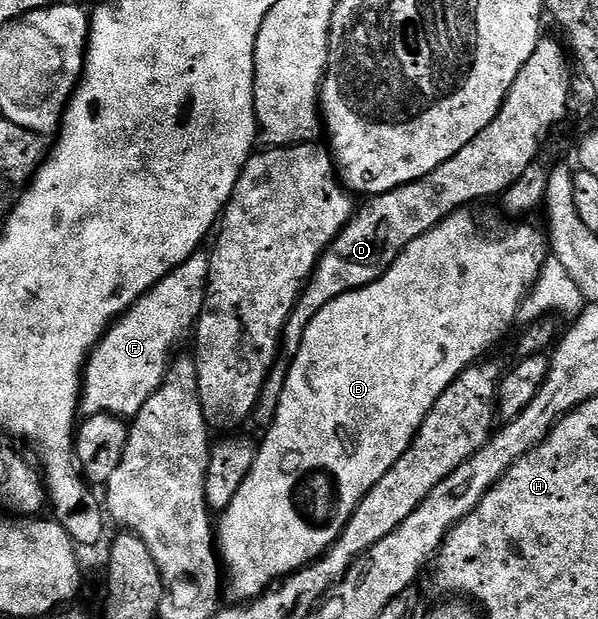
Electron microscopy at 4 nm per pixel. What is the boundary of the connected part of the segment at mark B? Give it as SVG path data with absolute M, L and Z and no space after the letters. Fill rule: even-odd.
M468 208L457 210L452 213L447 219L443 219L434 229L427 231L423 235L419 235L419 239L415 239L415 243L411 243L404 249L403 252L395 259L395 263L391 263L391 267L384 275L377 281L371 282L369 285L364 285L361 289L356 289L350 293L344 293L339 295L339 299L335 299L331 303L327 303L327 307L323 307L323 311L319 311L319 315L315 315L315 319L311 319L311 323L307 327L307 335L303 335L303 347L299 351L299 355L292 358L289 374L287 375L287 383L283 387L283 395L279 399L279 411L275 415L273 424L268 426L264 430L265 438L259 441L256 446L256 457L254 459L254 465L247 473L247 477L243 479L243 483L239 486L239 491L236 491L235 497L231 499L231 503L224 509L224 512L220 514L219 519L215 525L215 545L219 550L219 561L223 566L223 577L227 582L227 597L228 600L233 603L248 603L256 601L262 593L273 588L274 585L282 582L285 578L291 576L293 573L298 573L305 566L309 565L313 561L317 561L322 555L329 550L339 539L339 535L347 527L347 523L351 519L351 515L355 511L355 507L363 499L363 495L367 495L367 491L371 491L371 487L375 487L375 483L379 483L379 479L383 479L383 475L387 475L387 471L391 471L391 467L395 467L395 463L399 463L399 459L407 451L407 447L415 439L415 435L419 431L419 427L423 423L423 419L427 419L427 415L431 411L431 407L435 407L435 403L439 399L439 395L443 395L443 391L447 391L447 387L451 387L451 383L459 374L465 369L468 369L470 365L480 362L482 358L486 356L485 353L509 328L513 325L513 320L518 320L521 304L525 302L525 294L532 289L533 284L539 279L539 271L547 260L547 237L544 232L541 233L533 225L521 225L525 223L517 223L514 229L497 229L493 234L488 237L485 234L483 226L477 222L477 217Z

